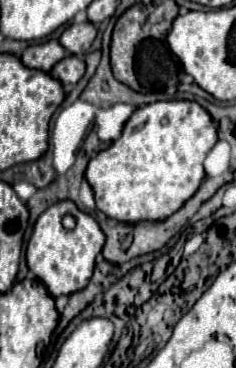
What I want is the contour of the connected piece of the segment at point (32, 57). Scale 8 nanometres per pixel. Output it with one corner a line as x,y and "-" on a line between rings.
57,40
45,42
45,44
33,44
21,54
21,62
31,70
43,70
49,72
53,64
57,64
61,58
65,58
65,48

